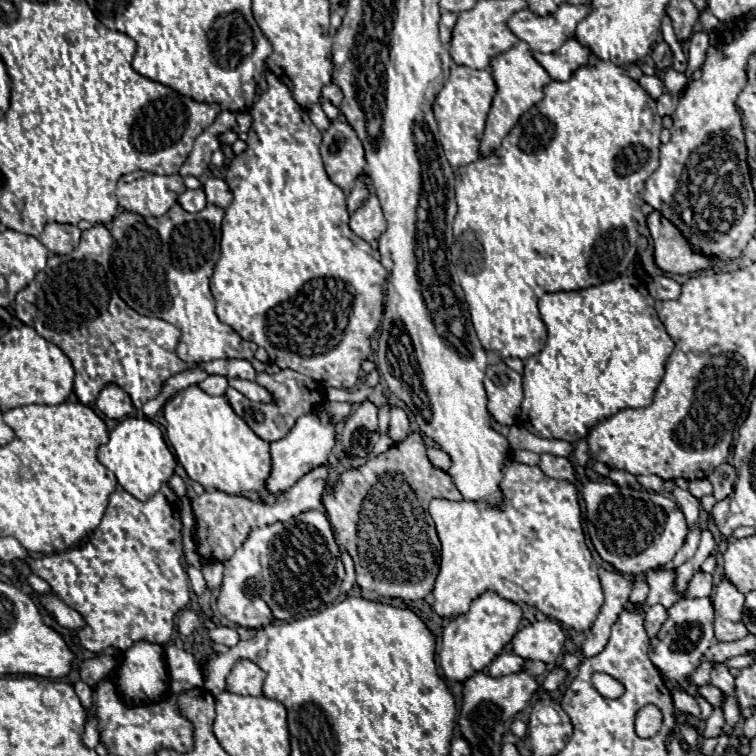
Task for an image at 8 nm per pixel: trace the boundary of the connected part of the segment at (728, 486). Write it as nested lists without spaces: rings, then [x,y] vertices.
[[[722,464],[720,468],[716,468],[716,472],[712,472],[712,476],[708,476],[708,480],[714,486],[712,496],[720,502],[732,492],[734,482],[736,482],[736,472],[734,472],[734,468],[730,464]]]

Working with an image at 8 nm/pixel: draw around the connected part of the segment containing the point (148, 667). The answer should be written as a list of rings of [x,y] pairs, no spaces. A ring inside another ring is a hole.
[[[136,642],[132,648],[128,648],[124,652],[118,674],[120,676],[116,680],[116,688],[128,704],[150,704],[160,702],[168,696],[168,670],[164,664],[164,648],[158,644]]]

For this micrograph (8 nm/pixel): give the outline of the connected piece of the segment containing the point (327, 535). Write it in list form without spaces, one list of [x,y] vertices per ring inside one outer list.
[[[318,510],[304,512],[296,516],[296,520],[274,524],[274,528],[278,532],[272,532],[272,526],[260,530],[254,528],[248,540],[228,560],[228,566],[224,562],[218,610],[238,626],[260,628],[274,622],[272,610],[262,600],[260,592],[268,592],[272,598],[276,598],[276,602],[294,618],[322,610],[340,596],[344,566],[340,562],[340,548],[332,536],[326,514]]]

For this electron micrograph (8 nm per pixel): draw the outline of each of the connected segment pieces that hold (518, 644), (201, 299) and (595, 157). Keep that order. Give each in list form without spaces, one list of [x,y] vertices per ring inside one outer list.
[[[542,620],[542,622],[534,622],[534,624],[522,628],[512,638],[512,650],[514,650],[514,654],[518,654],[522,658],[556,664],[562,654],[564,640],[566,640],[566,636],[558,622]]]
[[[174,204],[160,218],[144,218],[134,212],[120,212],[112,222],[114,254],[112,272],[120,298],[138,314],[162,318],[174,324],[182,336],[178,356],[188,364],[210,362],[216,358],[252,360],[256,344],[242,340],[214,312],[214,296],[208,288],[212,270],[220,256],[220,222],[224,210],[208,204],[202,212],[190,214]]]
[[[596,60],[594,64],[578,68],[570,80],[550,82],[548,86],[544,86],[542,102],[538,106],[532,106],[526,114],[522,114],[518,124],[510,130],[510,134],[502,140],[500,148],[492,156],[480,158],[456,170],[458,214],[454,220],[454,242],[450,250],[452,250],[452,262],[460,276],[460,286],[466,294],[474,330],[486,352],[492,350],[500,358],[520,358],[520,360],[526,360],[538,354],[546,346],[546,326],[536,308],[540,294],[558,292],[558,290],[584,290],[584,288],[614,280],[626,272],[626,268],[632,264],[636,256],[636,240],[640,236],[638,228],[640,228],[640,222],[644,222],[640,212],[640,206],[644,204],[642,200],[644,182],[658,168],[660,130],[662,130],[662,118],[656,112],[656,100],[650,98],[648,92],[638,82],[628,78],[622,68],[618,68],[616,64],[608,64],[604,60]]]

